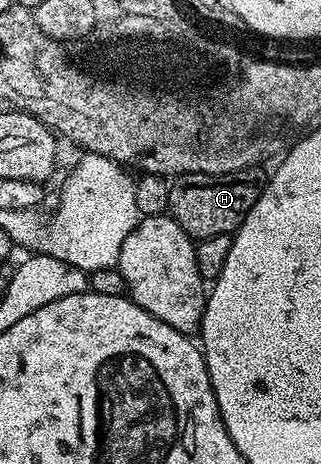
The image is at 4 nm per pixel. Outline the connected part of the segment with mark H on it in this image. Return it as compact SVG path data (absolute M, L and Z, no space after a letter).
M243 172L226 175L187 174L170 186L168 213L195 240L221 234L233 235L248 216L252 204L260 193L259 183L254 183L253 173Z

